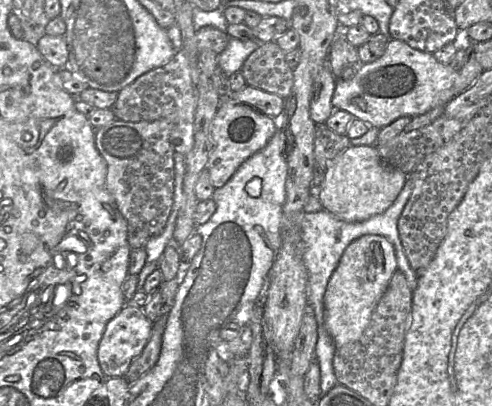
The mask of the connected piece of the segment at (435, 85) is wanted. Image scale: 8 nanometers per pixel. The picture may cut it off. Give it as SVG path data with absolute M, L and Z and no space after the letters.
M390 39L384 54L371 63L366 63L349 79L336 79L332 96L334 110L344 110L366 124L377 128L392 123L400 117L415 117L422 115L438 106L445 106L454 96L452 91L457 72L448 64L438 62L433 54L410 47L407 43Z

